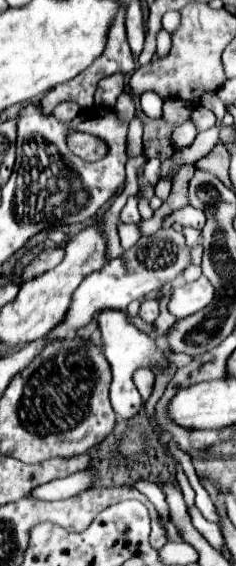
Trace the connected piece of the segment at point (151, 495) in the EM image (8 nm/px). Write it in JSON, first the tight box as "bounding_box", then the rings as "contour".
{"bounding_box":[133,479,169,525],"contour":[[[147,479],[135,481],[133,487],[135,487],[137,491],[141,491],[143,495],[147,495],[147,499],[157,507],[159,517],[161,517],[161,523],[165,525],[165,521],[167,521],[167,517],[169,517],[169,507],[167,507],[167,501],[165,501],[163,491],[161,491],[155,483],[151,483],[151,481],[147,481]]]}

